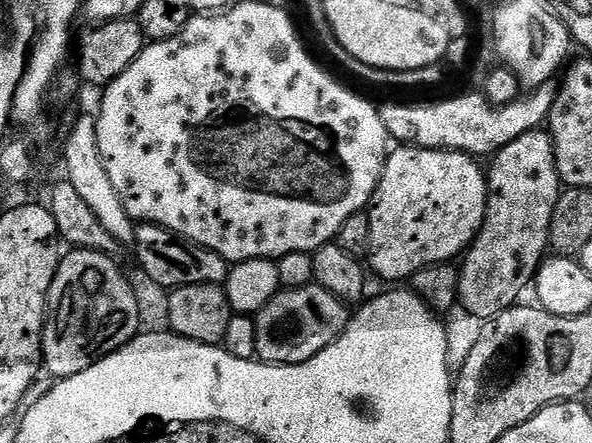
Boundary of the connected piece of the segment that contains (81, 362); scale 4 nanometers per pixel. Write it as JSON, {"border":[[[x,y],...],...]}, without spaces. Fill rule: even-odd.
{"border":[[[74,248],[60,257],[57,273],[51,282],[49,305],[45,311],[45,329],[41,339],[41,359],[48,375],[57,380],[66,380],[75,374],[83,374],[104,356],[110,356],[138,335],[141,324],[141,308],[137,296],[129,285],[127,277],[121,273],[112,255],[92,252],[86,248]]]}

